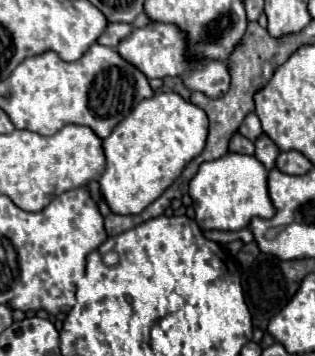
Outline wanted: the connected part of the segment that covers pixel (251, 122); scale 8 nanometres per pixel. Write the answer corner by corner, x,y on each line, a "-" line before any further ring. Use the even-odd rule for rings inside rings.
250,112
248,116
246,116
246,120
242,122
242,126
238,128
238,134
242,134
242,136
246,136
248,140
256,140
260,134
262,134
262,128
260,128
260,120
258,120
258,116
254,114
254,112

